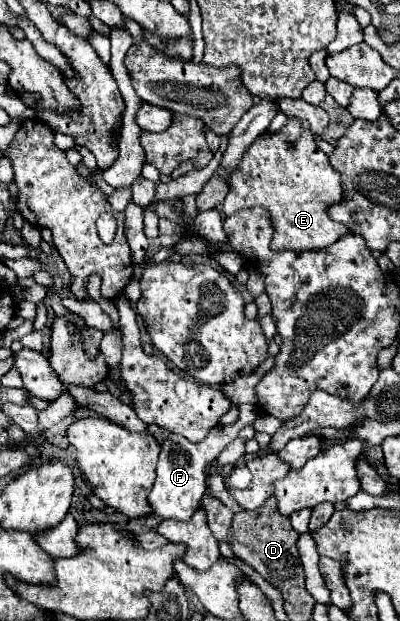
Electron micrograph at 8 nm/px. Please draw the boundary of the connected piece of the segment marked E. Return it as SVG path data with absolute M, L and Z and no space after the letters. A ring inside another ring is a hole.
M290 118L288 124L276 132L276 134L262 134L244 154L238 170L230 176L230 192L222 202L222 212L226 216L236 214L244 208L264 208L270 214L272 226L274 226L274 238L272 238L272 250L324 250L332 244L336 244L340 238L348 236L350 230L338 222L334 222L328 216L328 210L334 204L340 204L344 200L342 192L342 180L340 172L332 168L328 156L318 148L316 138L310 130L304 130L300 126L300 120ZM294 142L294 148L288 148L288 144Z

